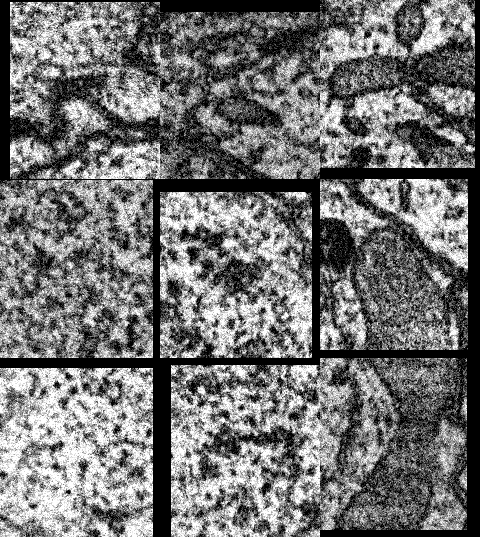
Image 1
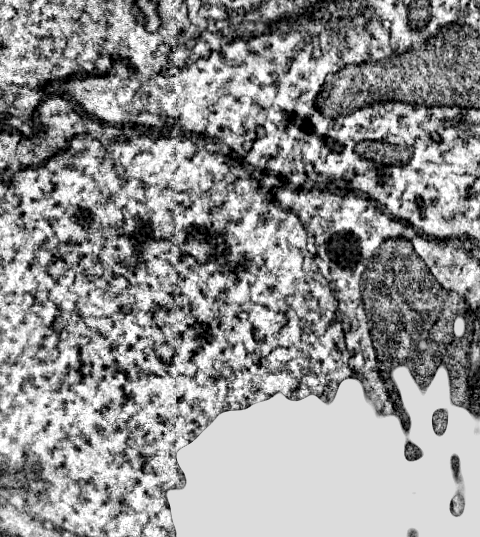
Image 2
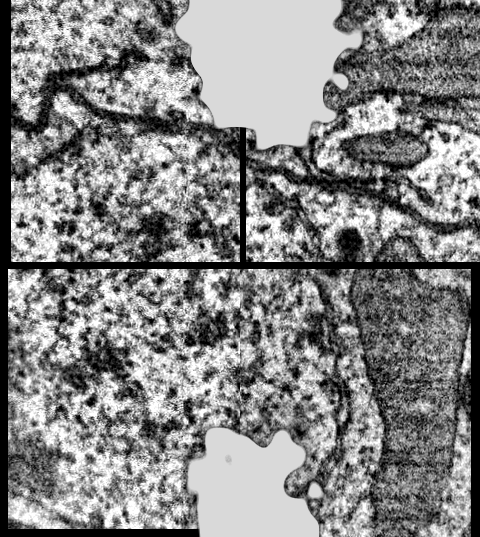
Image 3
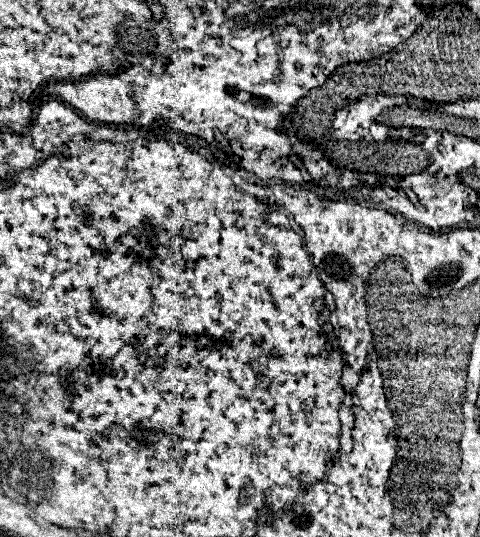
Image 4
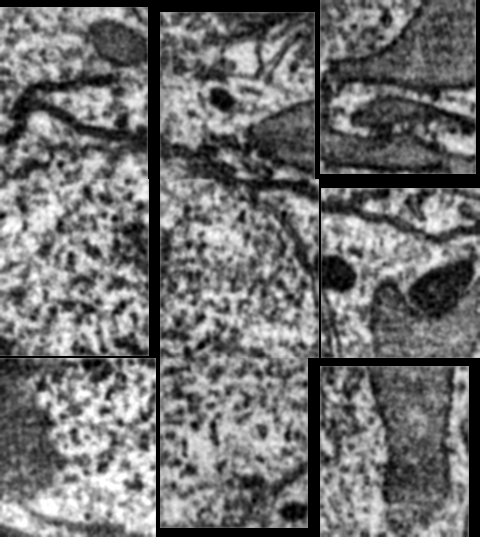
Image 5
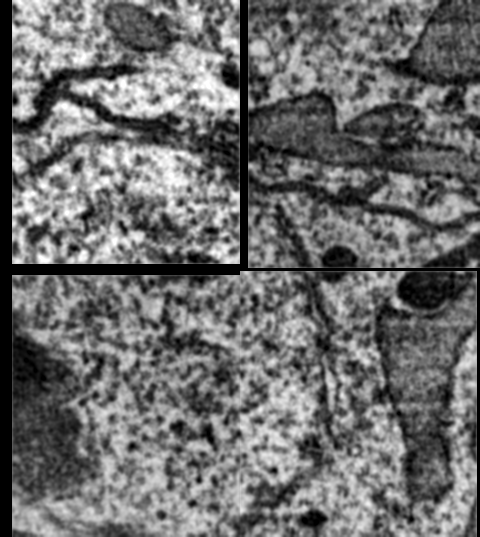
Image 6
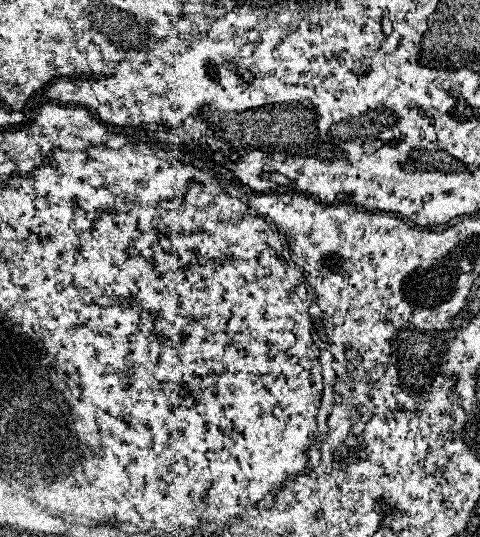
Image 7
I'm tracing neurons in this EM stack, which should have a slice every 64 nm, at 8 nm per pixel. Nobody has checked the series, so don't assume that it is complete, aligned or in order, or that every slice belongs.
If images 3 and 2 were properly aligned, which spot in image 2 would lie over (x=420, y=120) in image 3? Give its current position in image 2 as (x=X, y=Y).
(x=414, y=127)

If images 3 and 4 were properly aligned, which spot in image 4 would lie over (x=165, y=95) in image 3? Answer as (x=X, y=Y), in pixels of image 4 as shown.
(x=155, y=102)

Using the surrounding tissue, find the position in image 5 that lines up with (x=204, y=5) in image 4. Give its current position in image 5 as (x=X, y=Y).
(x=199, y=16)

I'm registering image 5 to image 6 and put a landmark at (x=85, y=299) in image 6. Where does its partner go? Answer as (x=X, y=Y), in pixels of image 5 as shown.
(x=62, y=290)

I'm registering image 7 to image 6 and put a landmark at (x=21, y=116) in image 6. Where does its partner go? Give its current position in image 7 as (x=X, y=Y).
(x=10, y=121)

